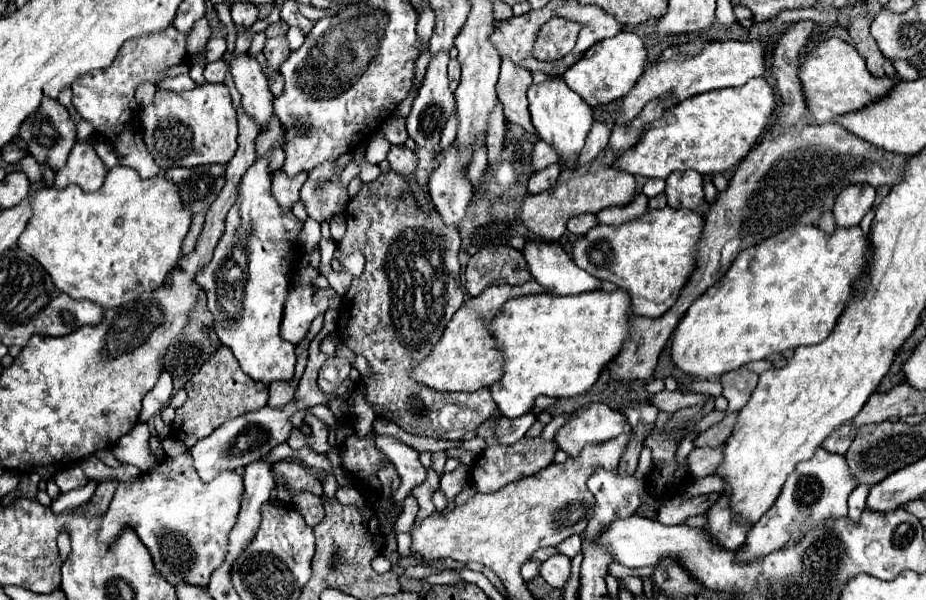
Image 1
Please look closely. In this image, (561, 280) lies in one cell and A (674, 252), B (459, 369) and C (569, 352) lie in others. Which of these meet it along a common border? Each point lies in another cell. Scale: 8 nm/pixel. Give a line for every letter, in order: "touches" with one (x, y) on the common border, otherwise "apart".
A: touches (582, 268)
B: touches (539, 284)
C: touches (572, 294)

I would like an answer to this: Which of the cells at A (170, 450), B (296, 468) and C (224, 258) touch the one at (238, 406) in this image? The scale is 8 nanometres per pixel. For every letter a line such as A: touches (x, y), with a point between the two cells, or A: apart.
A: touches (179, 440)
B: apart
C: touches (241, 367)

